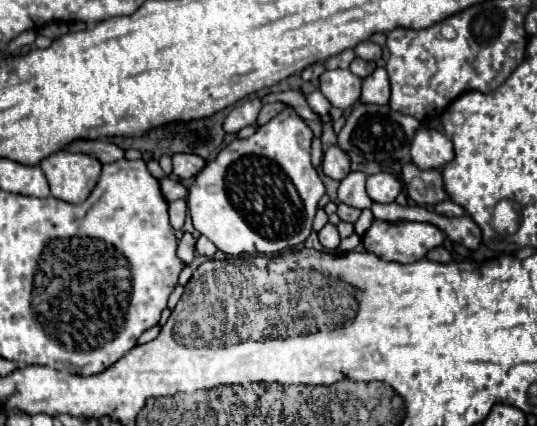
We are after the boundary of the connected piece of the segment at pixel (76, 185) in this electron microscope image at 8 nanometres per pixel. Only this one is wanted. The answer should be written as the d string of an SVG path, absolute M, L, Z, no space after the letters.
M56 152L40 162L40 168L50 184L50 192L64 202L84 202L100 178L102 164L88 154Z

